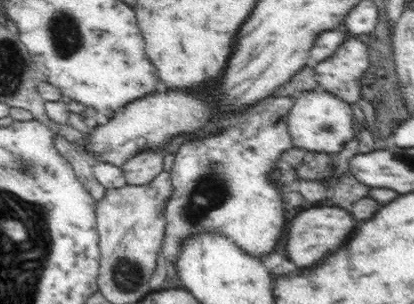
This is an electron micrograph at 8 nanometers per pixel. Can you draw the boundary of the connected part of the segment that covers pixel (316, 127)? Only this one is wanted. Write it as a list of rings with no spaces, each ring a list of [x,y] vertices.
[[[326,91],[303,92],[294,99],[287,121],[293,147],[311,151],[312,153],[334,153],[339,154],[344,149],[344,144],[354,137],[353,113],[350,104],[345,103],[336,95],[331,95]]]

